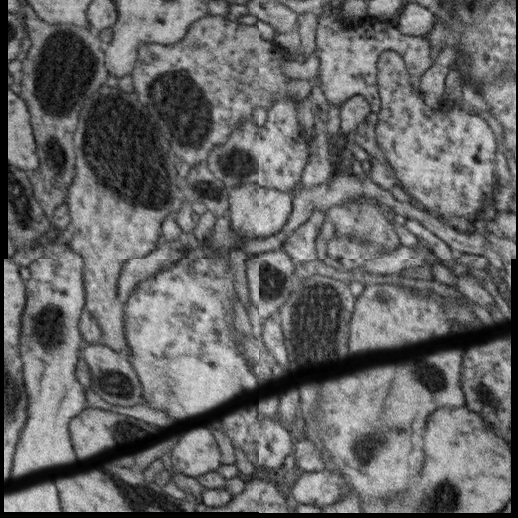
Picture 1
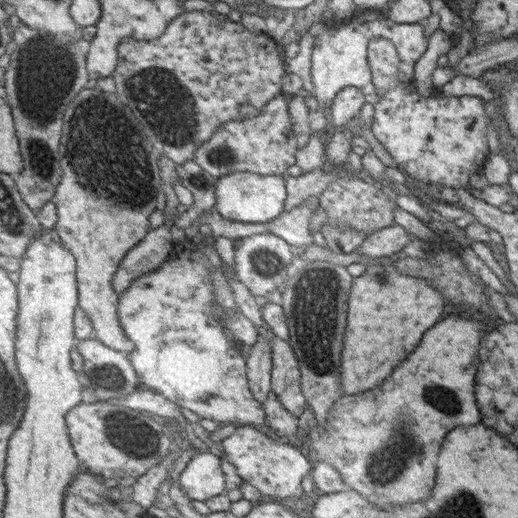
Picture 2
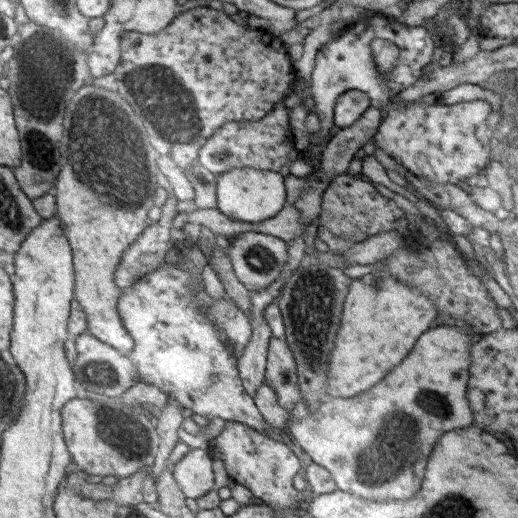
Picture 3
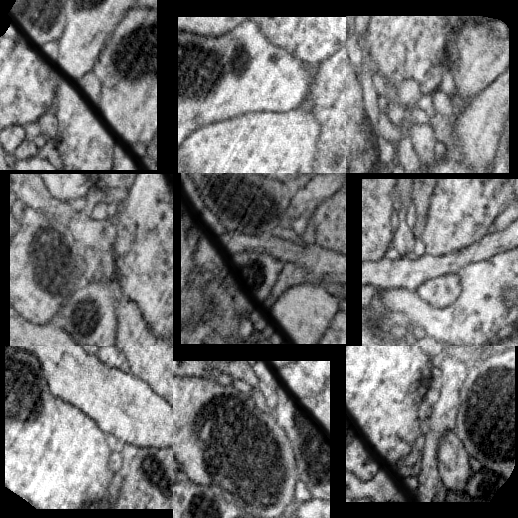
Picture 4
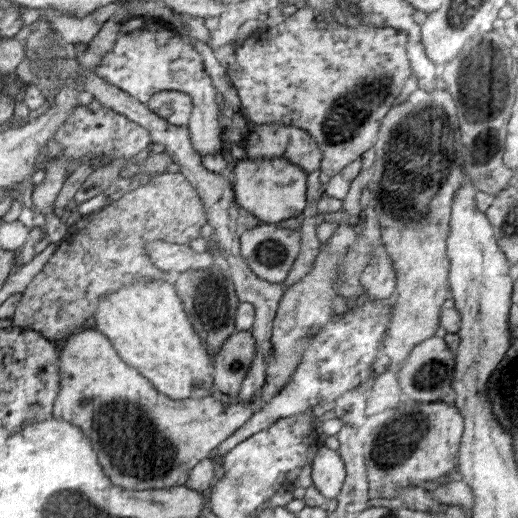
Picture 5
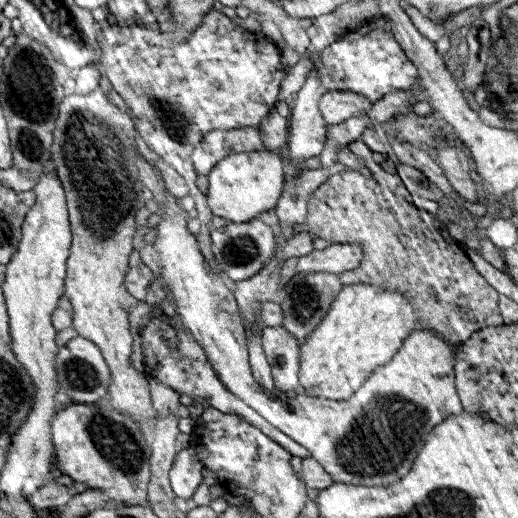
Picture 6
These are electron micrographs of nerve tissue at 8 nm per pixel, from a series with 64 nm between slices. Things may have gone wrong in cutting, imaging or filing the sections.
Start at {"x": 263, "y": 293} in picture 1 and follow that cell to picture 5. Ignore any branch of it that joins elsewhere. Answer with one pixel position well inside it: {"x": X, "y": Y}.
{"x": 270, "y": 252}

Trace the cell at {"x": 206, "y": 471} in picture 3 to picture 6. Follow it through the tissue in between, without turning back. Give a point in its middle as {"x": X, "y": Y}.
{"x": 187, "y": 476}

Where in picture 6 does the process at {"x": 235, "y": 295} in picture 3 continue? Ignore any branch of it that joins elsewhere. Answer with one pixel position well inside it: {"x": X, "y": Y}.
{"x": 222, "y": 78}

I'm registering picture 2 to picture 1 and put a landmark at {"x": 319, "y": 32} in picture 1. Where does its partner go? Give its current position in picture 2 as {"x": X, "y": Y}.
{"x": 313, "y": 26}

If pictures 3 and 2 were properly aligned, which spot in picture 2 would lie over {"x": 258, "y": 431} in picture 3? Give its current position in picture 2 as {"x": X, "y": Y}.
{"x": 263, "y": 431}

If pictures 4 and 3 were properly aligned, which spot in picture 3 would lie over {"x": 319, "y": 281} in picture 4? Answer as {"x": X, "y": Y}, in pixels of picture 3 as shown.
{"x": 287, "y": 198}

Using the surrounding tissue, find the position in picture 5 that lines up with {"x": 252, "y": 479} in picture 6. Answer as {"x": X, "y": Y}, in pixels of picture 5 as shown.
{"x": 265, "y": 479}

